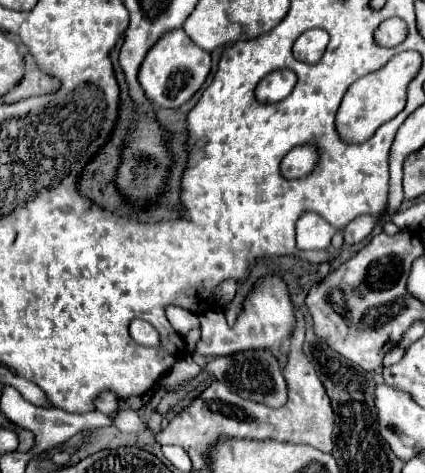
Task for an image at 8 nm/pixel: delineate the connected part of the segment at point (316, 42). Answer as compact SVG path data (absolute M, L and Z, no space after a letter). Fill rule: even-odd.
M307 30L305 34L301 34L293 46L293 56L301 62L307 64L315 64L321 60L325 48L329 44L329 34L325 30Z

